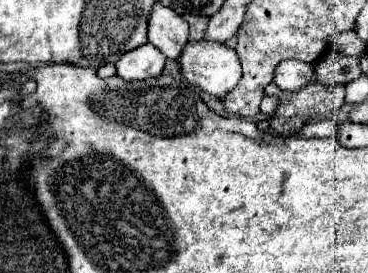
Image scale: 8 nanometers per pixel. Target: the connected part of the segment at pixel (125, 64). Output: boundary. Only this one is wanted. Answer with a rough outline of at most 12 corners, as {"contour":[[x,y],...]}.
{"contour":[[147,43],[117,61],[125,81],[157,77],[165,55]]}

